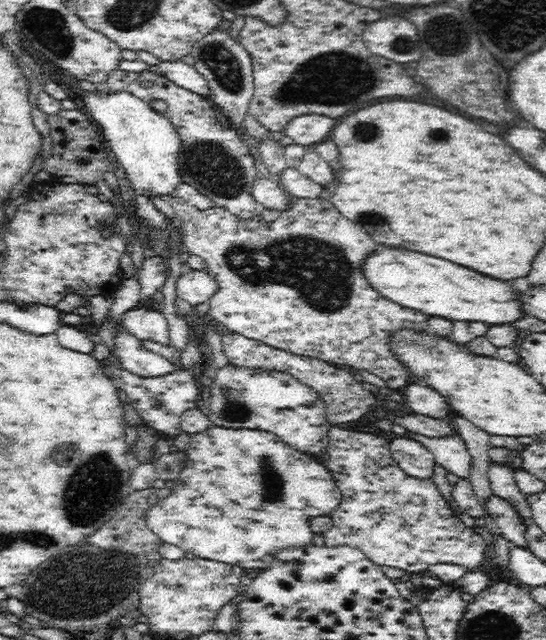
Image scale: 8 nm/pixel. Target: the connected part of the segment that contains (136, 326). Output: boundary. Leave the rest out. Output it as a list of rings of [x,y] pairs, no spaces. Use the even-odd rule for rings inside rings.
[[[133,308],[125,314],[121,323],[131,335],[141,341],[151,340],[169,346],[168,320],[157,310]]]

